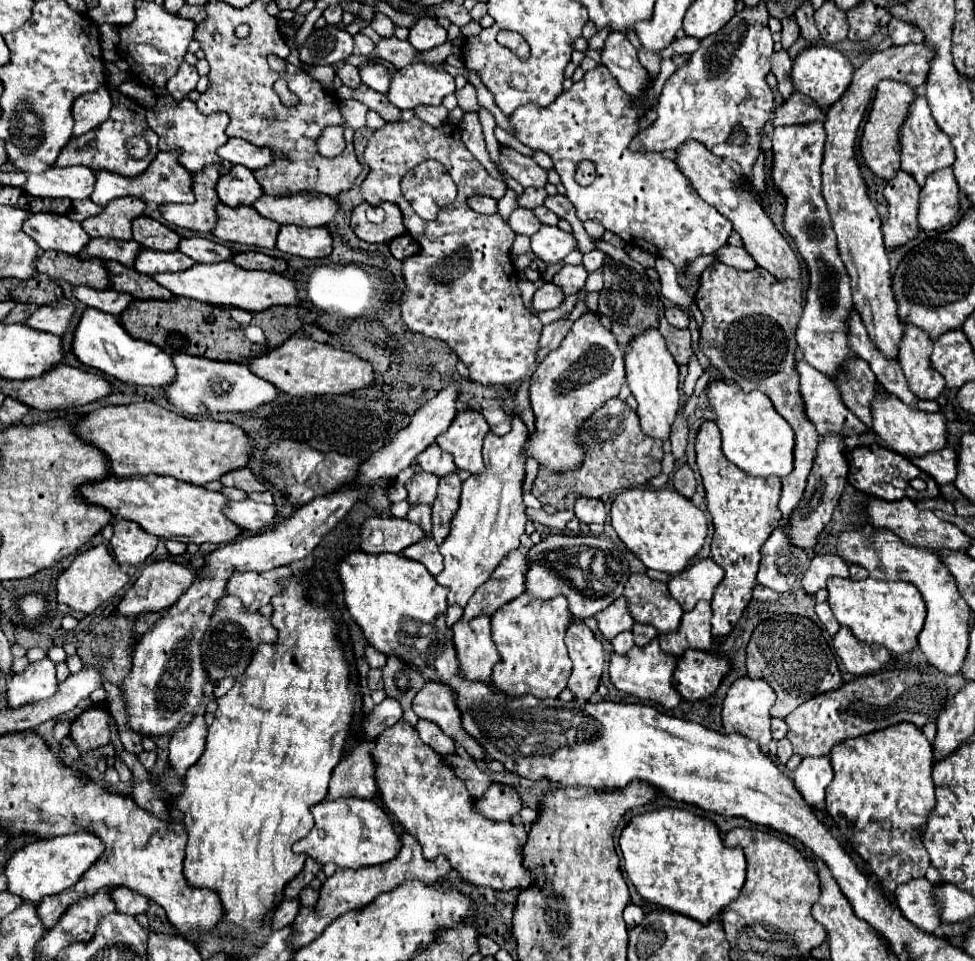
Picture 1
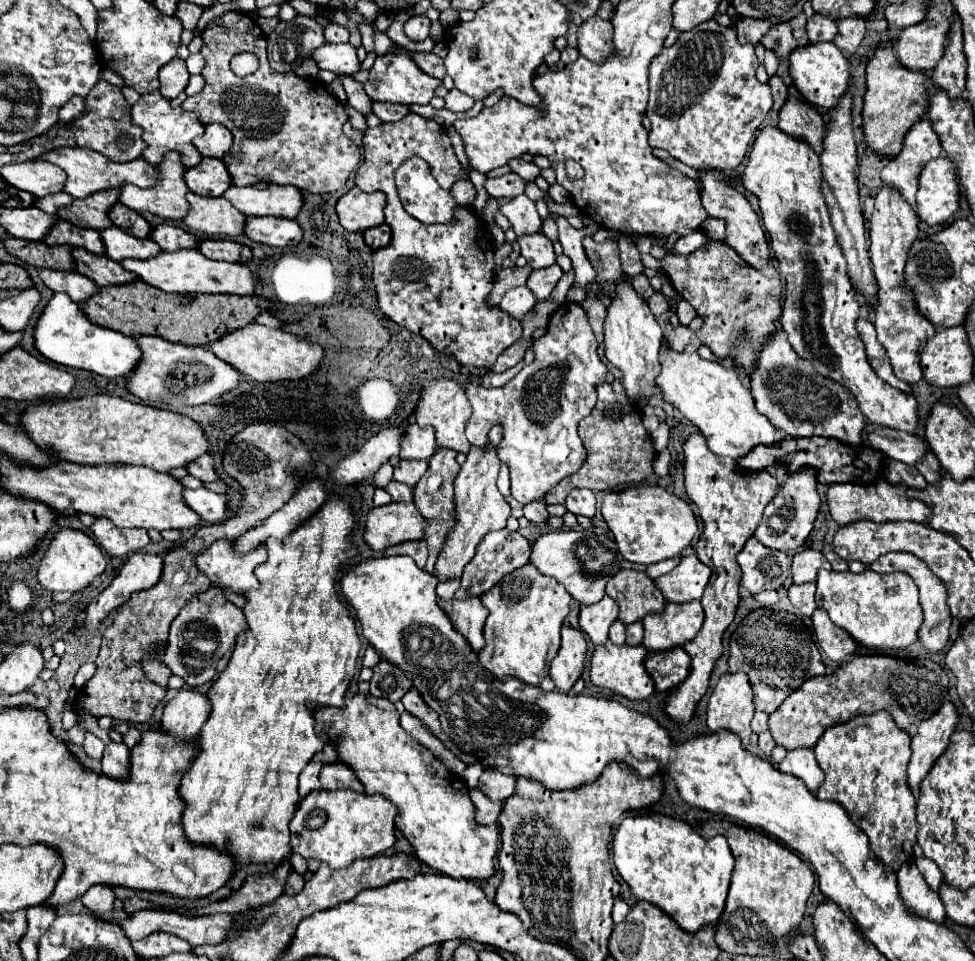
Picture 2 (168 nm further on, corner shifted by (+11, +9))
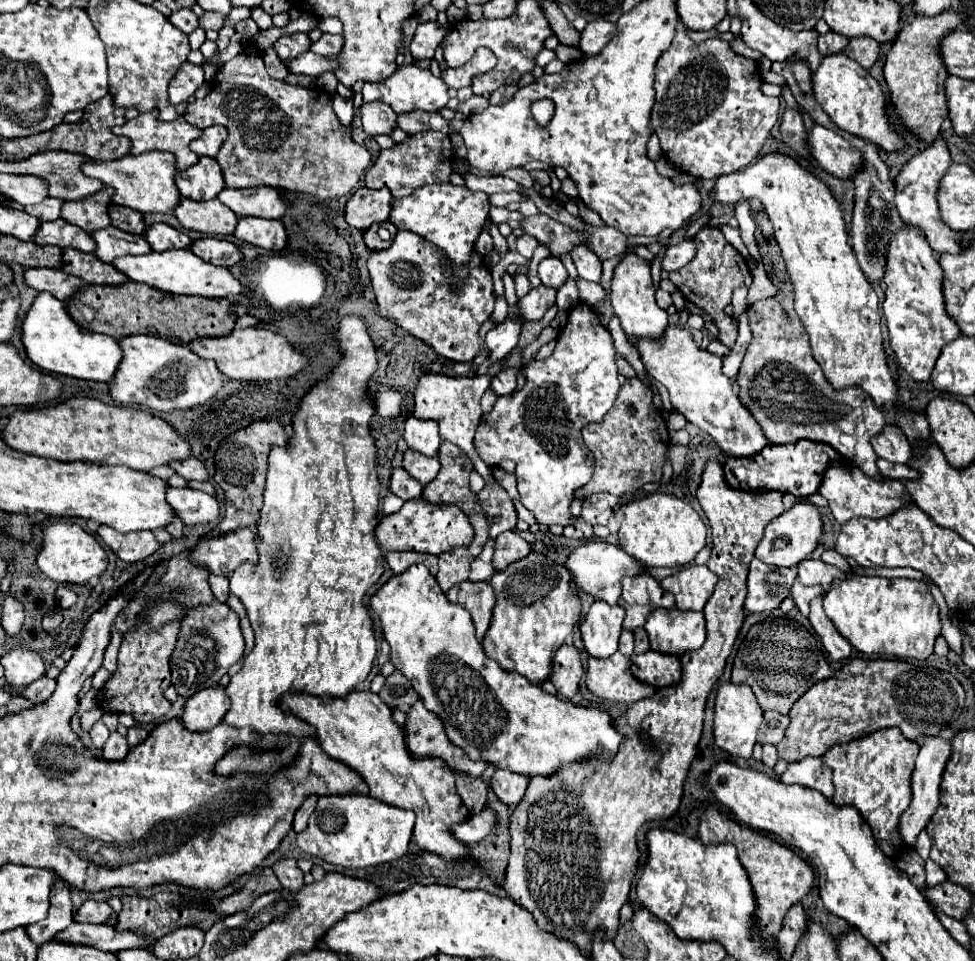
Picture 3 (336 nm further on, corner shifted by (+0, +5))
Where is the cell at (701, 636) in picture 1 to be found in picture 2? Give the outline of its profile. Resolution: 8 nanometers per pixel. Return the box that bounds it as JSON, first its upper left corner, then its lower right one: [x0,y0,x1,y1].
[644,601,704,651]

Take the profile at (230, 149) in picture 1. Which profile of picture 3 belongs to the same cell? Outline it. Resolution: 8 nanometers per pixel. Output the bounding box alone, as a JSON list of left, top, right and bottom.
[191,125,227,157]

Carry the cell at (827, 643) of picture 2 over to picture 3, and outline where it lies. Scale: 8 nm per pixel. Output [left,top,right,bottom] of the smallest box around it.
[809,599,853,661]

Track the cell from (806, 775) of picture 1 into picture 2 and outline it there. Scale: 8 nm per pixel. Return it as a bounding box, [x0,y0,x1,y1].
[778,749,824,793]

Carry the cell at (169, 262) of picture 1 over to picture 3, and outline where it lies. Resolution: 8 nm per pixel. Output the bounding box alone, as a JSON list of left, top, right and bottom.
[93,225,153,263]

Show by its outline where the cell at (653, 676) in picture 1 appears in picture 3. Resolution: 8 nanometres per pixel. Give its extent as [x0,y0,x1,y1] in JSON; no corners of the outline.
[587,653,655,703]

